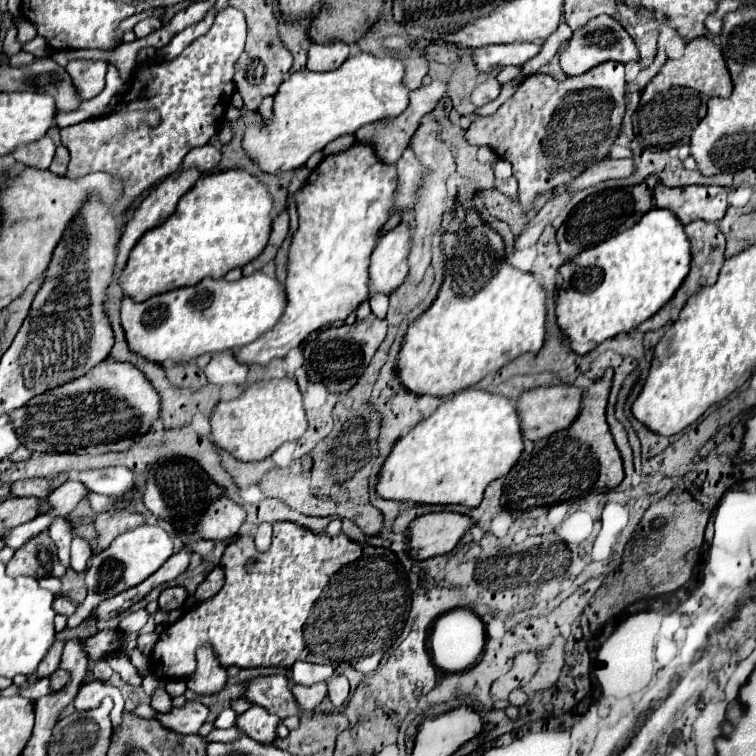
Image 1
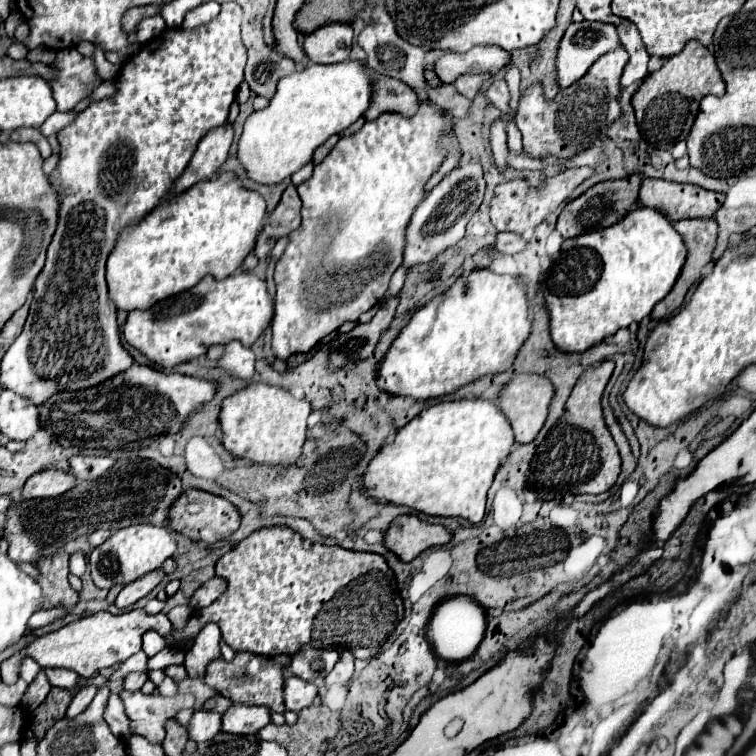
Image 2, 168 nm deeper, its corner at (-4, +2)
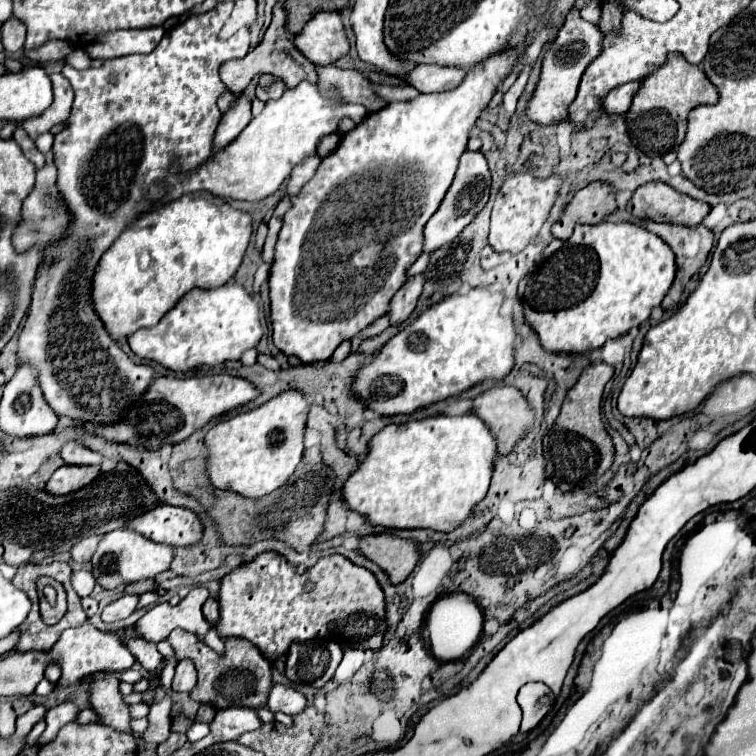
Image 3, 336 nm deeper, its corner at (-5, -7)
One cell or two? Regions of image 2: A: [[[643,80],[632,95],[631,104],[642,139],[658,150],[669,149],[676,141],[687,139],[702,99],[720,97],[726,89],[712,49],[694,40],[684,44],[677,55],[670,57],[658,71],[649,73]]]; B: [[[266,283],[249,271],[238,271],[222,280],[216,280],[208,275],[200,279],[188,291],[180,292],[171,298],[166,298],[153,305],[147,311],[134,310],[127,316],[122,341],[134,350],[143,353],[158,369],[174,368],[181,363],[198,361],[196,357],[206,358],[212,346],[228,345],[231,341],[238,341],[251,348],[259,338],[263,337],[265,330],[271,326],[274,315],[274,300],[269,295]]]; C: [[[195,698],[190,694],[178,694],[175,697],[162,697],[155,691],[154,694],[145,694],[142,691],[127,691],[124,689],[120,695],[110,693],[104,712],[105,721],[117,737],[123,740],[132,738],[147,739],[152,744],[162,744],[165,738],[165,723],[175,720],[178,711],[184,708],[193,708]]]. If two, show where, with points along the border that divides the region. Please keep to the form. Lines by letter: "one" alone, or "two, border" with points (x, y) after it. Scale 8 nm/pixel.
A: one
B: one
C: two, border (119, 695), (125, 714), (129, 718), (128, 730), (131, 736)

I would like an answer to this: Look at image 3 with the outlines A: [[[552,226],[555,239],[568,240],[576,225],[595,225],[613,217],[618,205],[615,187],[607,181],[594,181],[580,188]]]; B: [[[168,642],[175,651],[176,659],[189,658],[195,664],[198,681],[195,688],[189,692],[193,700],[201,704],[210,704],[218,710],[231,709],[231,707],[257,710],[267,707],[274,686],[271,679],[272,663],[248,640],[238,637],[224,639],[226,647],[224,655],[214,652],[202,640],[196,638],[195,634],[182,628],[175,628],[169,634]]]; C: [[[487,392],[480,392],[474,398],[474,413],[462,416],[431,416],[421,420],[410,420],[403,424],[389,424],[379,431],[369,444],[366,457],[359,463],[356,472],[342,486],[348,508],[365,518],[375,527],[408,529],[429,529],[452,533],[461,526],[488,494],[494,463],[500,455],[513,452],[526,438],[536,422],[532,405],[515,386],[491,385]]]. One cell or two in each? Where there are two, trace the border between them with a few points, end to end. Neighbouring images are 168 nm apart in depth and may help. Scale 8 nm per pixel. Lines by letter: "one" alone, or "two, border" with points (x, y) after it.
A: one
B: one
C: two, border (473, 413), (476, 413), (488, 425), (496, 440), (497, 453), (499, 455)

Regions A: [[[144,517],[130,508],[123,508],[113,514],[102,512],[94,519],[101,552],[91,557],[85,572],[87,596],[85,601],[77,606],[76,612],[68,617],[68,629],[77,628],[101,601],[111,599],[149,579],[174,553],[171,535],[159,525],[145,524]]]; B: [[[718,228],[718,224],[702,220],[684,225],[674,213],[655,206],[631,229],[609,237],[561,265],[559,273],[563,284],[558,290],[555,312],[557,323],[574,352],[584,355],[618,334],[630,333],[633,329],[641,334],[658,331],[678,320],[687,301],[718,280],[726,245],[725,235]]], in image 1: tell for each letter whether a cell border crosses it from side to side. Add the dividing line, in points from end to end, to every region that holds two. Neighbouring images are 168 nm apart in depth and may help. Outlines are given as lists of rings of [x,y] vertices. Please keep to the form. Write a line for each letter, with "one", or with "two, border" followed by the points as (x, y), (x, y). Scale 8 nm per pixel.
A: two, border (144, 524), (139, 524), (120, 534), (106, 548), (101, 550)
B: two, border (685, 225), (685, 235), (690, 243), (691, 251), (689, 271), (665, 305), (634, 328)

